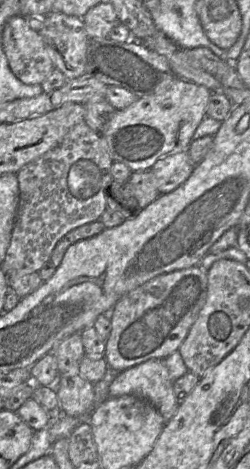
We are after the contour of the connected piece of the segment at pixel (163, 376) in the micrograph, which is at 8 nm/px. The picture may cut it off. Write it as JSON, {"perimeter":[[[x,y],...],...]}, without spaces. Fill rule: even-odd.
{"perimeter":[[[151,359],[116,375],[109,387],[109,397],[136,395],[150,402],[169,421],[178,404],[173,381],[163,359]]]}

